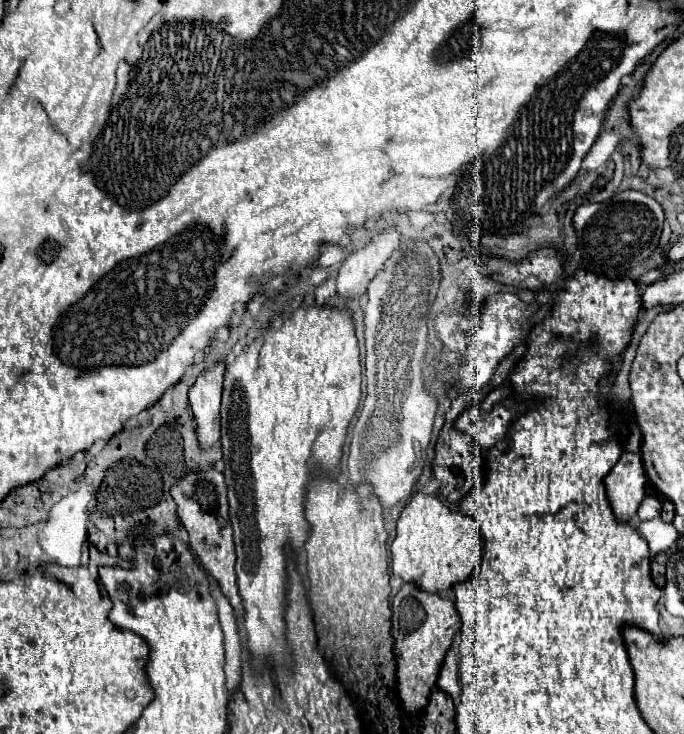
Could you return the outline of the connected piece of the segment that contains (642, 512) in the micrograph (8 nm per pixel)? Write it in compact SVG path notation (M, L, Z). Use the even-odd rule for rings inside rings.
M646 496L638 508L638 518L640 520L652 520L656 516L660 516L660 510L662 510L662 502L660 498L654 498L654 496Z

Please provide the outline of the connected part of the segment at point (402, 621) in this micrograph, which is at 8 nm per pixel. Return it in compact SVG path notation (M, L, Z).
M404 584L394 598L390 634L394 638L396 690L404 710L410 714L418 714L428 704L428 696L456 632L458 614L454 610L454 602L432 592L422 592L416 584Z

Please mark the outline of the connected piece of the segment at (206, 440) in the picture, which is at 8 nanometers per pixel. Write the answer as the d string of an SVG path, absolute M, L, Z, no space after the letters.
M216 362L204 370L190 388L190 406L198 422L198 438L202 448L212 446L220 438L220 398L222 398L224 362Z

